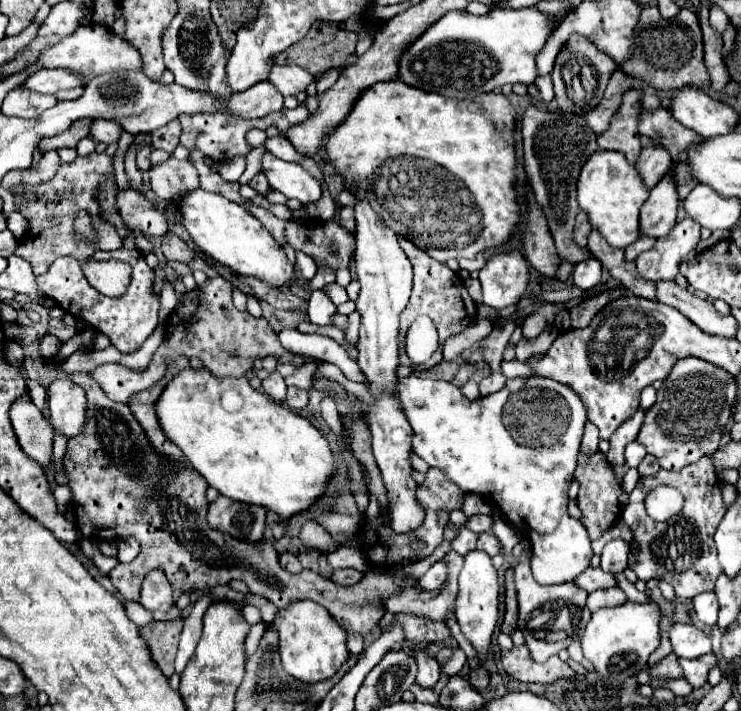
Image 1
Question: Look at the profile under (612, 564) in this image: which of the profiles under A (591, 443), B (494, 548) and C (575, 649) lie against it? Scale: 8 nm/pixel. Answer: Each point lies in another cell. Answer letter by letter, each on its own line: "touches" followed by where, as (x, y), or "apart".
A: apart
B: apart
C: apart

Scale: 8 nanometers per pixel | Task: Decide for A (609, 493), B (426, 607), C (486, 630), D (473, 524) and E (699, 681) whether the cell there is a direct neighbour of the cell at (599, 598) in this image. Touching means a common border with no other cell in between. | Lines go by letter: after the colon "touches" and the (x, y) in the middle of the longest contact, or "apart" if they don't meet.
A: apart
B: apart
C: apart
D: apart
E: apart

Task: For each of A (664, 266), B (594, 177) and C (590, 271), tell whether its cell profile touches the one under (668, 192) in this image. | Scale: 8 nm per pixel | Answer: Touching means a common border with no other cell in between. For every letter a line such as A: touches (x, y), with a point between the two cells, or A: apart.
A: touches (668, 232)
B: touches (639, 214)
C: apart

